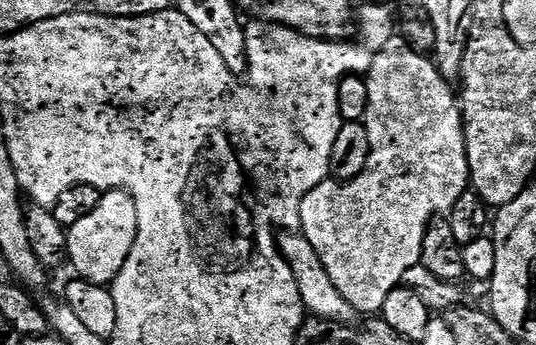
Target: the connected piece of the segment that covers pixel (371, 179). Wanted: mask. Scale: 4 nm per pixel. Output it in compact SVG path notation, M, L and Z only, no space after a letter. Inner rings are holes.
M395 37L388 40L379 51L374 52L372 65L364 76L368 87L368 103L364 122L368 129L368 139L370 141L370 156L368 165L356 177L339 181L333 177L325 179L300 205L300 221L302 222L300 231L306 239L316 249L320 261L324 261L324 269L328 269L328 277L332 277L332 285L340 289L340 297L348 301L348 305L354 307L355 312L366 314L366 317L374 317L379 314L388 301L388 293L392 289L403 286L402 278L408 269L412 269L417 263L422 262L422 246L424 245L424 233L428 229L430 220L439 218L443 213L448 213L452 205L456 205L460 193L464 193L470 187L470 166L468 165L468 153L466 152L466 129L462 126L462 108L459 96L452 88L451 80L445 79L438 71L438 64L433 58L421 55L406 43L405 39Z

